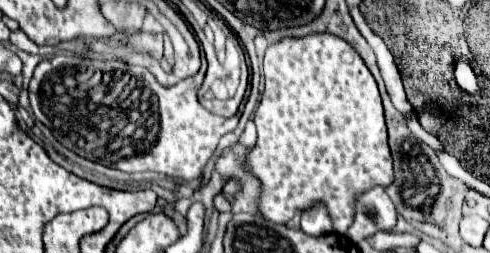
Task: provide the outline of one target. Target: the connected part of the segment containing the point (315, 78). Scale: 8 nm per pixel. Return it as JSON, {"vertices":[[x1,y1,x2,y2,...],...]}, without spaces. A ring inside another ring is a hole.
{"vertices":[[315,34,281,40,267,48,263,78,265,90,255,112,259,138,247,158,251,172,263,182,263,196,259,202,263,218,285,224,293,218,295,210,325,200,335,232,344,235,353,223,353,200,357,200,357,194,375,186,387,188,393,182,383,106,373,74,345,40,331,34]]}

